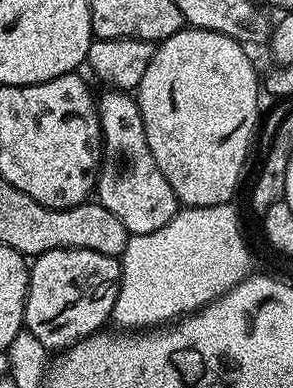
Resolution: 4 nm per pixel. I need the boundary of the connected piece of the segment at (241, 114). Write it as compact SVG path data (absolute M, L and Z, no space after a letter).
M183 26L181 31L172 33L172 37L161 40L154 48L152 62L136 88L138 118L144 121L146 149L152 153L154 165L160 169L162 182L168 184L170 191L176 193L179 204L187 207L211 207L221 203L230 203L238 191L238 182L242 179L242 170L246 167L246 154L250 151L250 138L254 135L254 126L258 123L258 91L260 95L260 75L254 72L254 63L246 56L247 48L232 37L224 37L224 33L212 33L208 29Z

